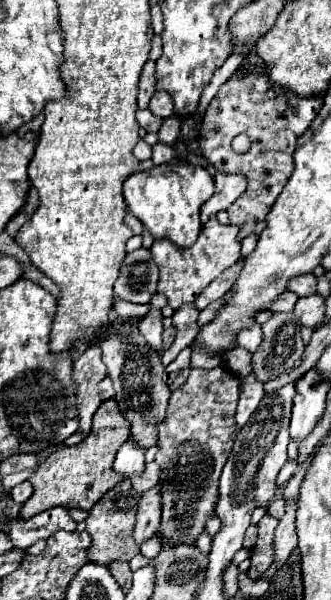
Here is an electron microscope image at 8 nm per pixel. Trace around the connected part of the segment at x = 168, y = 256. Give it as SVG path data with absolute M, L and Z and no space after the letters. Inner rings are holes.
M212 217L204 227L200 237L192 247L178 249L170 245L170 241L154 241L152 257L160 269L158 279L158 293L166 295L168 305L176 311L186 303L194 303L202 289L214 281L224 269L232 267L240 259L240 241L238 241L240 227L238 225L220 225L216 217Z

